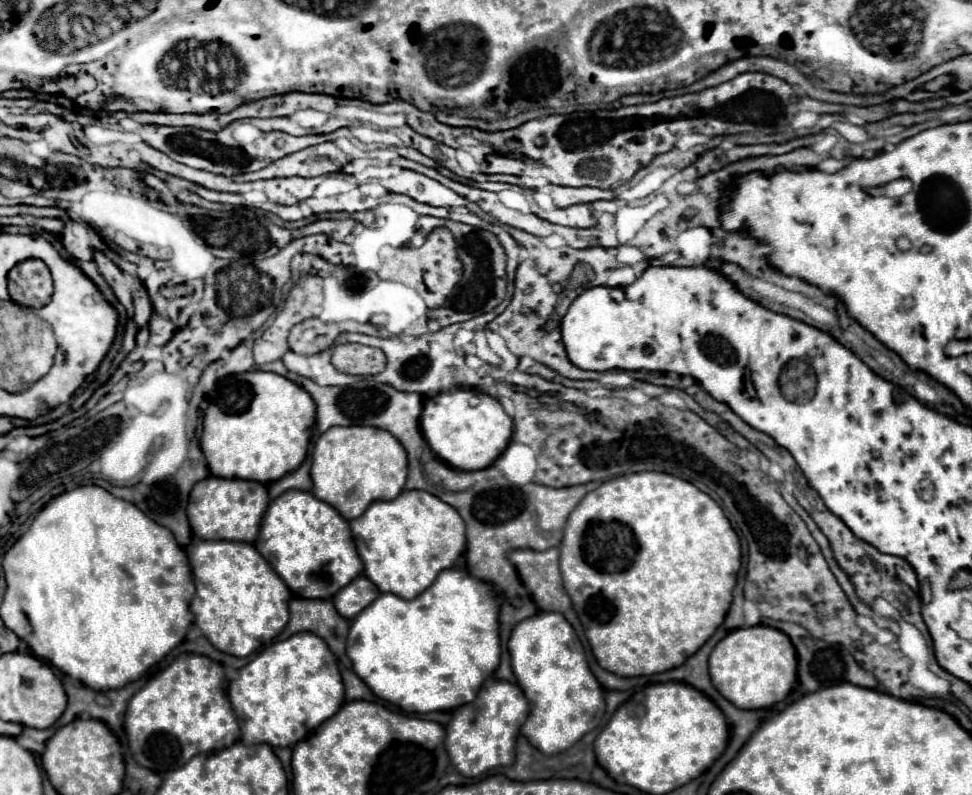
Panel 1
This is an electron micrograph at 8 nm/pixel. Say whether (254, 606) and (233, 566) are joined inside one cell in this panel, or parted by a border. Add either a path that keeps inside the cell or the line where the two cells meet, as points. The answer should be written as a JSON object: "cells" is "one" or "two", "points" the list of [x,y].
{"cells":"one","points":[[250,603]]}

